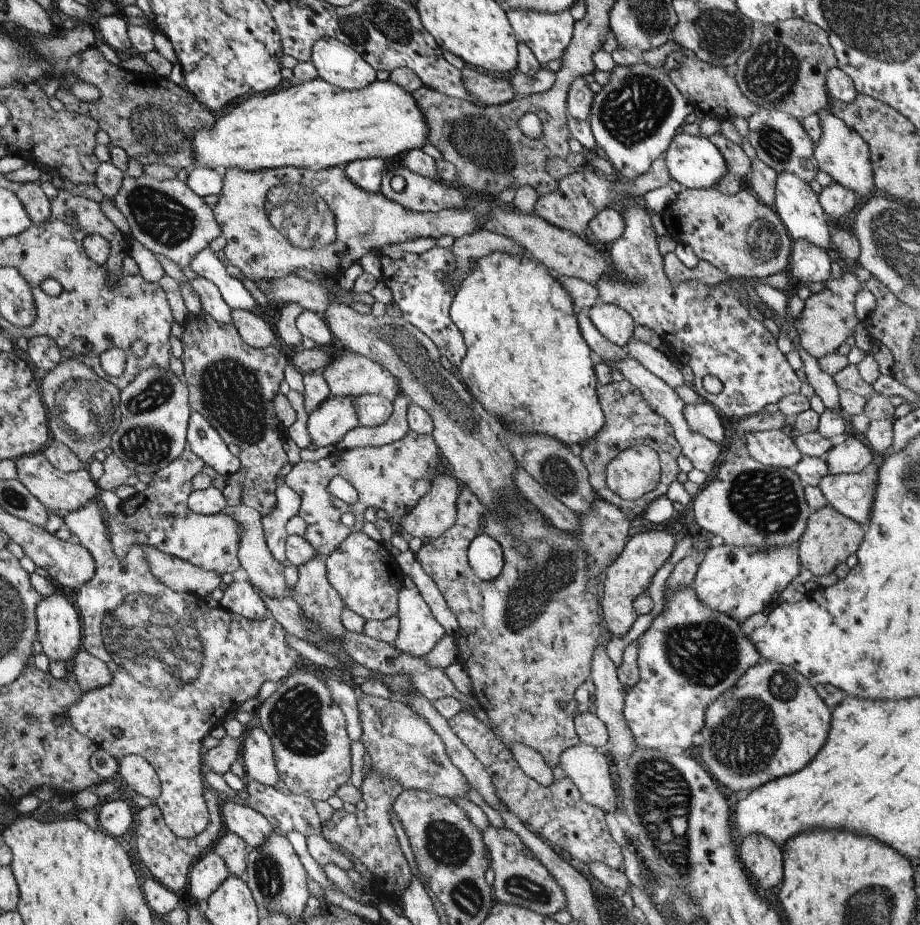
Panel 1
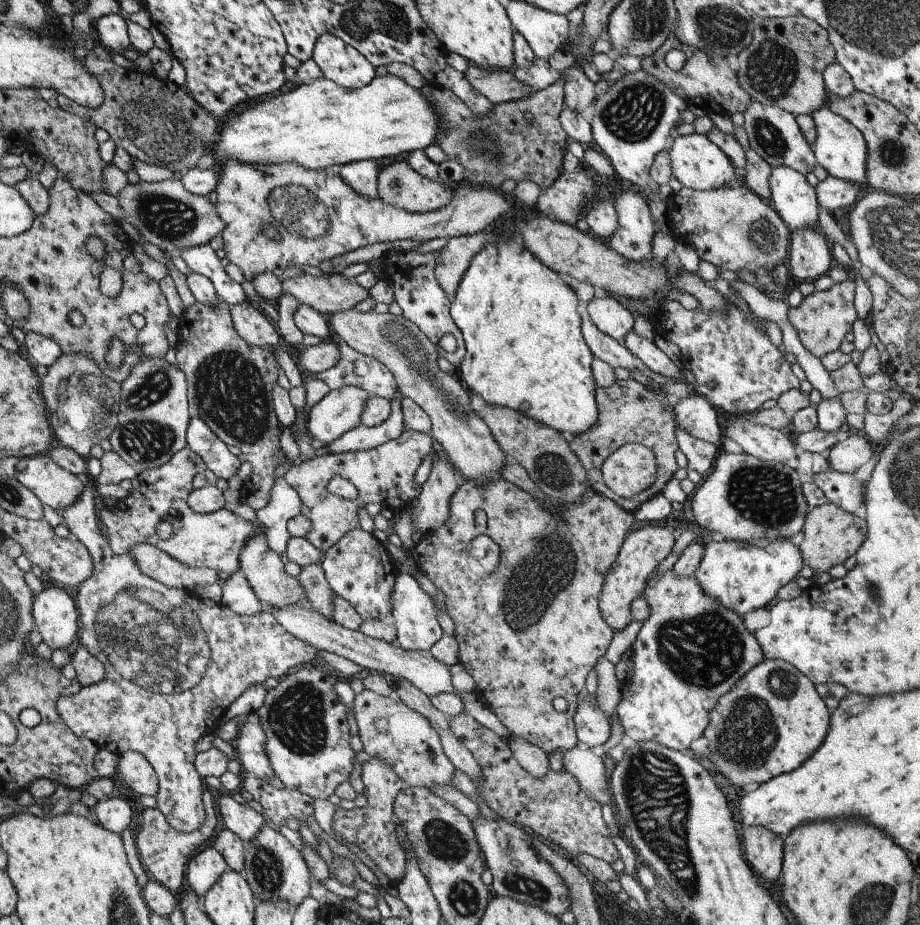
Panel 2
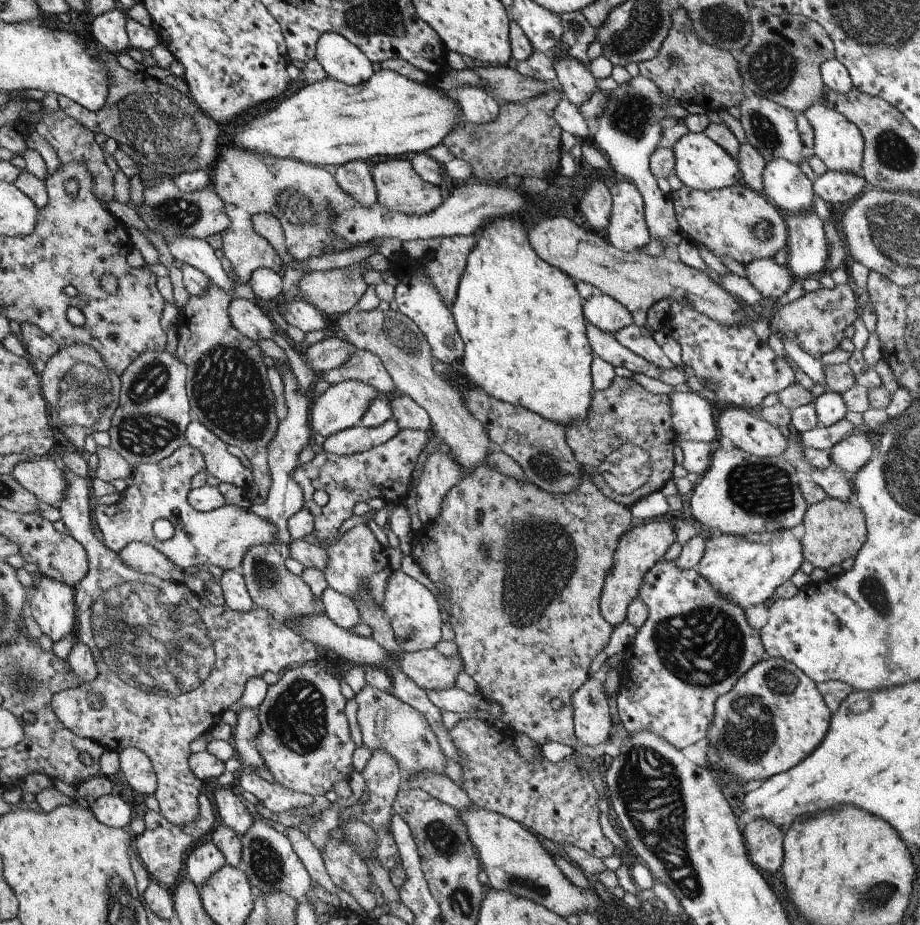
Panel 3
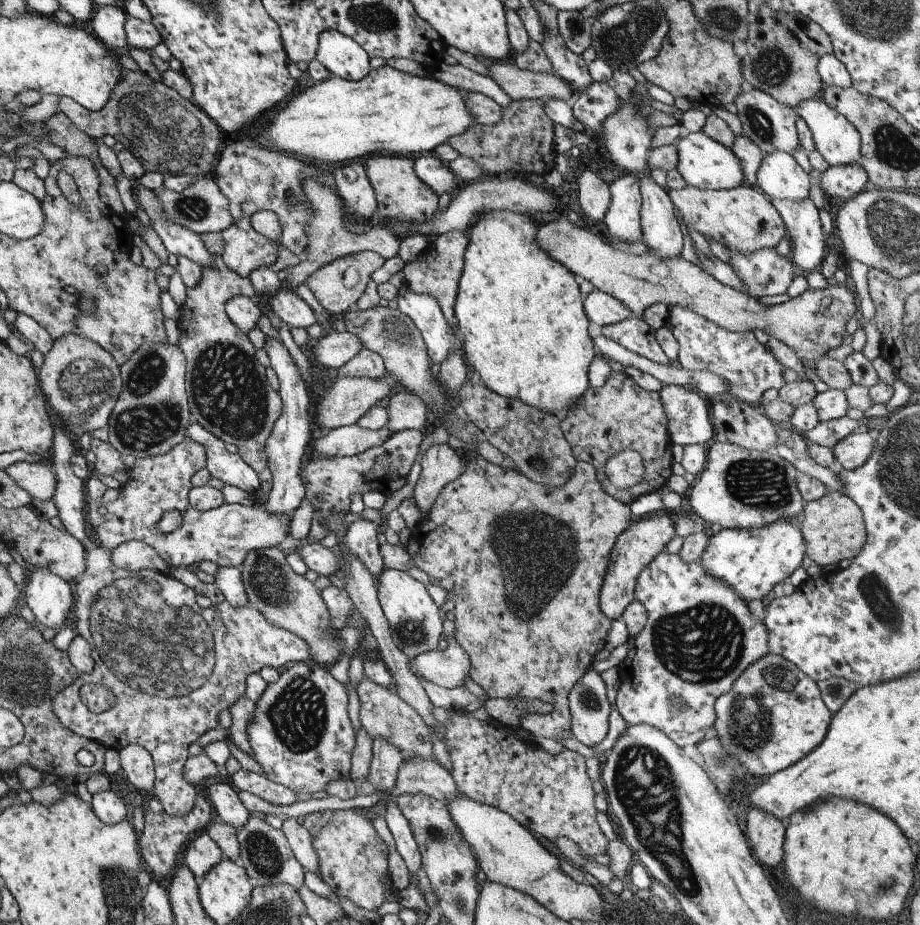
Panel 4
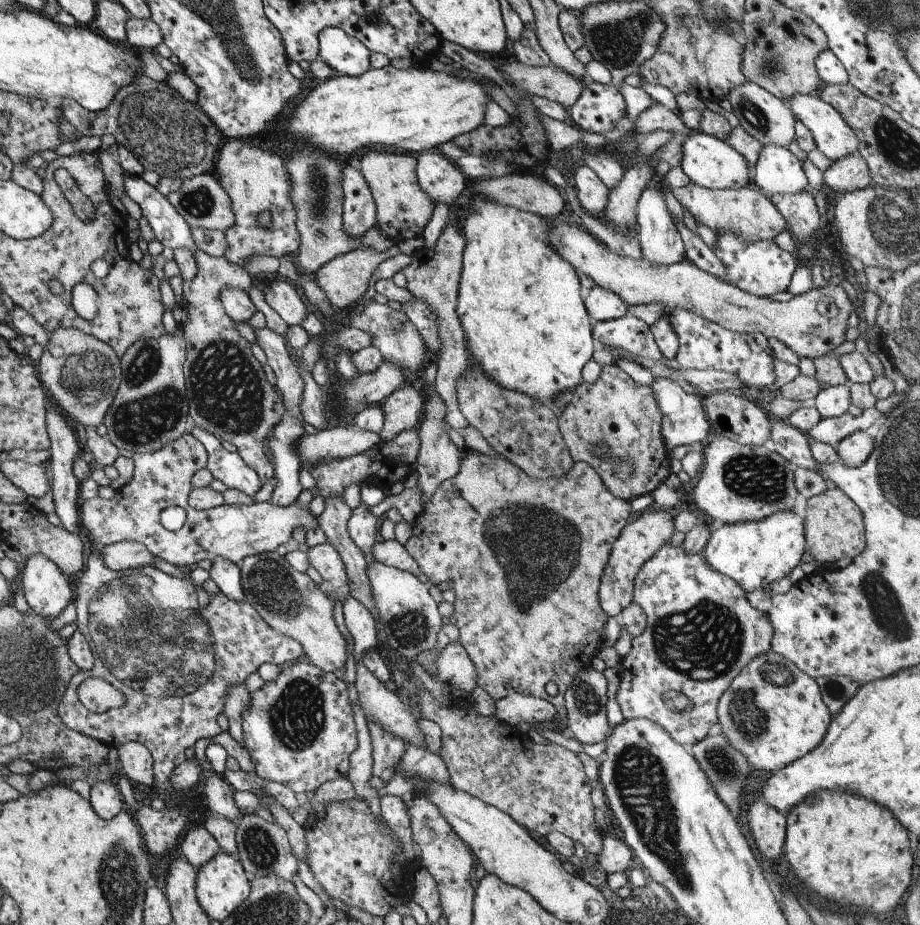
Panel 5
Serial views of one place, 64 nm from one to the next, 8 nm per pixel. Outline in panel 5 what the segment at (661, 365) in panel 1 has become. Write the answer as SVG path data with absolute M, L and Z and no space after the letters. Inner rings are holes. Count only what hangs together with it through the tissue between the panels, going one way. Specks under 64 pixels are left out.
M627 314L621 318L596 322L590 333L596 346L618 349L636 358L655 362L661 360L662 354L648 325L635 316Z

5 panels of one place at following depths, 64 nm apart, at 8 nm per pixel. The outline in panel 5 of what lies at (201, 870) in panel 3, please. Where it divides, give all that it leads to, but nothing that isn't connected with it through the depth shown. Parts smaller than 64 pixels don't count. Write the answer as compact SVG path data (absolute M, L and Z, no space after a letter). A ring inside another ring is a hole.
M201 823L192 825L194 828L187 830L179 840L176 852L194 869L197 869L201 868L205 862L209 862L209 858L213 858L213 854L221 850L213 836Z

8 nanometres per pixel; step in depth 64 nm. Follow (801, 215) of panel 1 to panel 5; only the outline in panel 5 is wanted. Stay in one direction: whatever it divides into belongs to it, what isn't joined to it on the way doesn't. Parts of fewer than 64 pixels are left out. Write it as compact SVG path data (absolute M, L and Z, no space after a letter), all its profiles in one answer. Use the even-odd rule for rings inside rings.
M765 144L761 146L751 183L766 196L773 194L797 194L807 190L808 182L799 160L783 146Z

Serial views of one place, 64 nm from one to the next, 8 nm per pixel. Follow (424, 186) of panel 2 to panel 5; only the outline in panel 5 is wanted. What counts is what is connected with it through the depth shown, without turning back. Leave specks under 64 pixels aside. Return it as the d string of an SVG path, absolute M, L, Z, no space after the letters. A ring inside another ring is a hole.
M370 149L367 151L359 160L359 172L373 198L377 228L396 245L403 240L420 236L436 204L423 194L417 184L414 174L416 159L411 153L397 155Z

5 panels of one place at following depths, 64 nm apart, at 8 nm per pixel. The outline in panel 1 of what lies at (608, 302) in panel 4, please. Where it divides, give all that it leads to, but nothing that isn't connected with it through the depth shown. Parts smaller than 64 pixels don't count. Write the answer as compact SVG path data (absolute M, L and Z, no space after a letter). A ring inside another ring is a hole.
M597 300L589 308L587 314L601 336L617 346L625 347L627 340L632 336L633 328L635 328L633 318L625 310Z

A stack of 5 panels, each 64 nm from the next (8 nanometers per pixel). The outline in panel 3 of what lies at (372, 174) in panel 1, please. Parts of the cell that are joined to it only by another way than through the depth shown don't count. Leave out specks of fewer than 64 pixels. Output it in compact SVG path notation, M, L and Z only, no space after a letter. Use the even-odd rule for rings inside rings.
M357 160L342 164L335 168L333 178L339 188L353 198L353 202L369 208L376 201L376 190L368 163Z

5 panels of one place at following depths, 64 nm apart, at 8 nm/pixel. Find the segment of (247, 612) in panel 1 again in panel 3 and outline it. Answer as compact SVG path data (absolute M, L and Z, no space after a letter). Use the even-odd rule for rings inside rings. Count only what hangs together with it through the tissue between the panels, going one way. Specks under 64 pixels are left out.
M238 569L223 570L218 583L227 608L237 612L245 612L255 606L247 594L243 577Z

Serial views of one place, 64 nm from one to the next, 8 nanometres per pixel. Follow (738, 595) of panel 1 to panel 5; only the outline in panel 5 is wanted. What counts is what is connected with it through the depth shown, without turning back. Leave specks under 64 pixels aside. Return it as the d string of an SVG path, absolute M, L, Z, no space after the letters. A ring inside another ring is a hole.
M779 510L757 522L722 524L710 532L702 554L713 570L737 582L746 593L761 588L766 590L771 582L788 576L801 563L801 554L805 550L803 519L793 510Z

